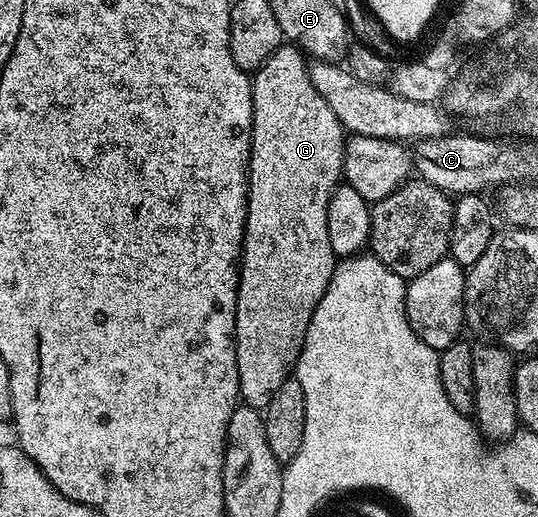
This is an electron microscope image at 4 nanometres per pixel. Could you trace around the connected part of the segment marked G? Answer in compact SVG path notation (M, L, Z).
M291 42L281 43L273 50L266 62L257 68L251 77L252 82L252 149L248 155L248 213L244 223L244 243L240 249L238 261L238 279L236 281L236 361L238 362L238 382L240 383L240 400L251 408L263 410L274 398L274 390L282 386L282 382L290 379L290 373L296 367L296 359L304 348L306 330L310 326L310 318L314 318L314 310L318 310L318 302L322 302L322 294L326 294L326 286L330 286L330 278L334 274L338 257L330 250L330 230L326 230L326 210L332 197L332 192L341 183L344 174L344 142L346 133L338 122L334 110L314 90L314 82L310 78L309 61Z

